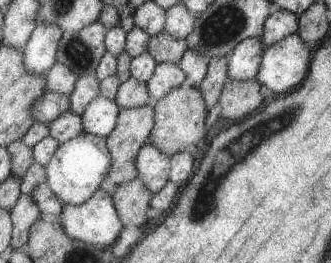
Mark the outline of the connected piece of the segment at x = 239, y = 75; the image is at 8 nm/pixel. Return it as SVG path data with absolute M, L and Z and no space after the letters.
M248 38L227 56L228 72L232 80L256 80L266 52L262 38Z

